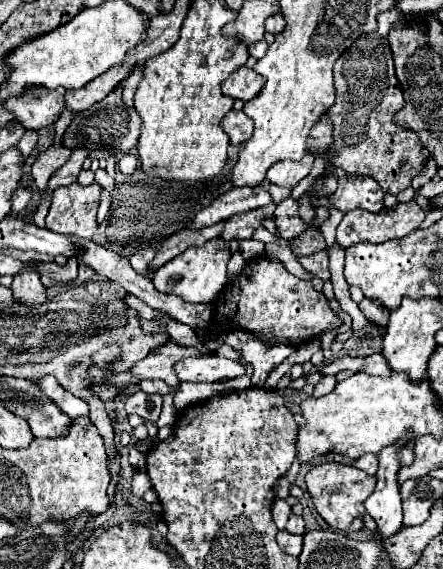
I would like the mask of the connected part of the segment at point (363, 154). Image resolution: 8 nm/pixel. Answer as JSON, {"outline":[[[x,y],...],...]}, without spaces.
{"outline":[[[376,31],[358,37],[338,57],[334,85],[336,103],[328,109],[328,119],[334,125],[334,143],[328,147],[330,161],[350,175],[374,177],[382,191],[398,195],[422,171],[424,155],[420,153],[422,141],[418,135],[394,121],[406,101],[394,75],[390,45]]]}

